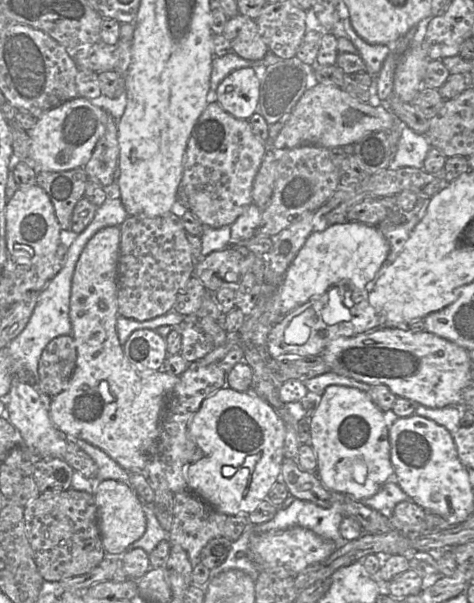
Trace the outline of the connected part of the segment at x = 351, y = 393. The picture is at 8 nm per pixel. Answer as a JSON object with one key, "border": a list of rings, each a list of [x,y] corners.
{"border":[[[330,385],[325,389],[311,417],[311,446],[318,462],[316,474],[323,485],[332,491],[348,494],[357,501],[363,502],[374,496],[386,482],[394,479],[389,429],[384,413],[365,392],[357,388]]]}

